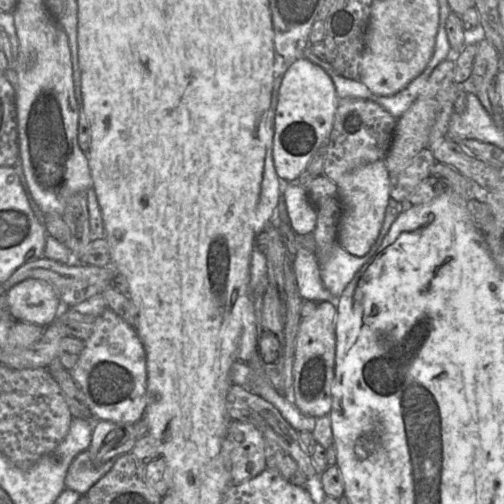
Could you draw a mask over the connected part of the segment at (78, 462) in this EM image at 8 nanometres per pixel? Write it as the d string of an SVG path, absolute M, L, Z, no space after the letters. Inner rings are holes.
M88 450L79 453L68 468L65 479L66 488L80 495L86 495L90 488L104 476L114 461L115 459L111 459L100 466L95 466Z

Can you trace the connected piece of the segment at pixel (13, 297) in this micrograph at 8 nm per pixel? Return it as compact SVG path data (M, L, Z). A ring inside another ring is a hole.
M33 278L12 286L7 291L6 301L13 319L43 327L53 323L62 309L53 287Z

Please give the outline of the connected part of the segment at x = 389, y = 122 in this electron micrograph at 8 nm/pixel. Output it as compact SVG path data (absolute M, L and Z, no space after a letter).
M342 98L335 113L323 174L335 184L353 170L385 158L394 136L397 118L380 104L367 99Z

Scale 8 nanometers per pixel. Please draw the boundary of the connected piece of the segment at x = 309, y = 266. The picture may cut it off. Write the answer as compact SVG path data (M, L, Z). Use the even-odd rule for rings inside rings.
M312 233L299 235L298 239L299 248L293 258L293 268L300 296L314 302L331 302L336 307L339 298L325 288L320 277Z

